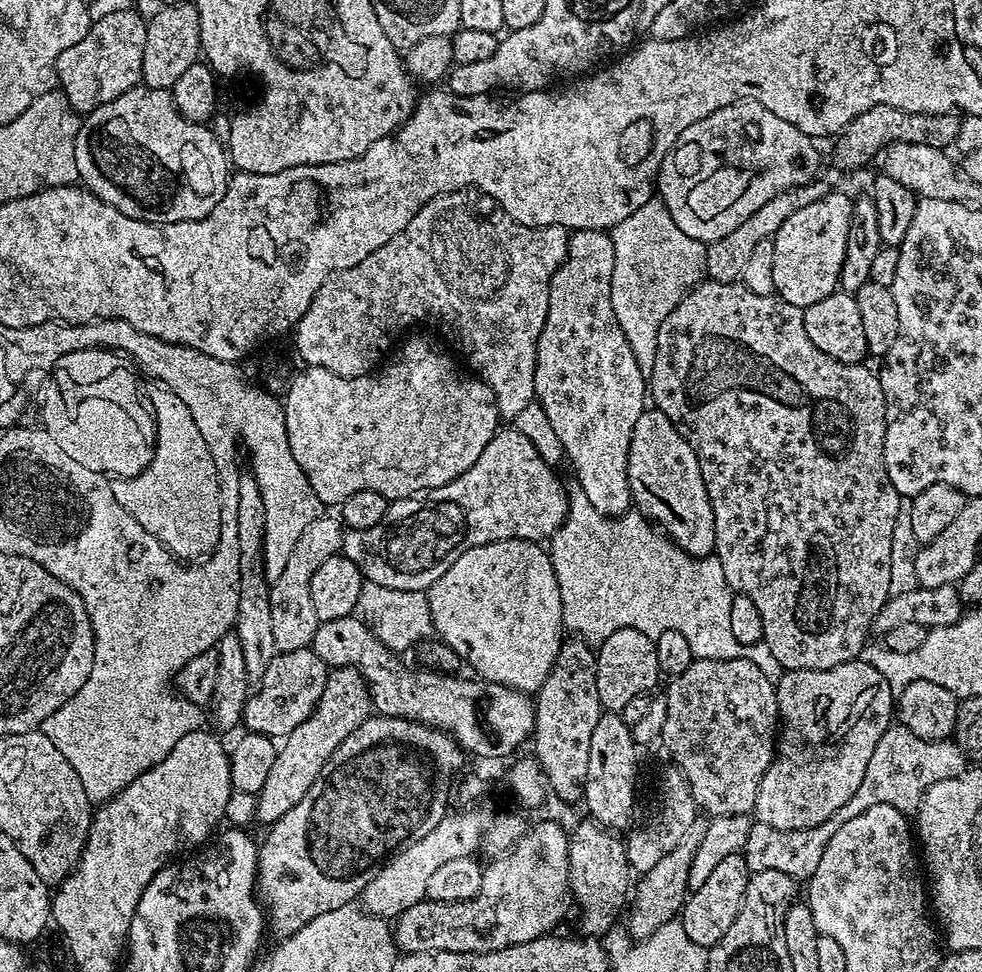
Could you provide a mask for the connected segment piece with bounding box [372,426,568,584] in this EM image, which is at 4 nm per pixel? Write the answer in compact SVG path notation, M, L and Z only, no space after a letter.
M513 426L501 427L492 437L490 442L486 446L486 450L482 450L482 454L478 454L478 462L470 470L466 470L458 478L454 478L450 482L446 482L442 486L437 488L431 488L428 493L421 499L420 496L410 496L406 500L394 500L389 503L386 514L382 518L382 522L378 526L374 526L372 529L382 532L382 540L384 546L384 554L388 558L396 558L400 556L402 562L390 562L390 568L392 564L402 568L402 570L395 570L401 572L403 575L418 575L424 576L424 572L428 572L428 576L432 576L432 584L438 582L438 578L442 578L442 574L446 574L446 570L450 570L450 566L454 566L454 562L458 562L458 558L462 558L462 554L466 554L466 550L471 548L477 548L478 546L486 546L487 544L493 544L494 542L502 542L503 540L530 540L533 542L544 542L557 532L562 526L562 522L566 518L568 513L568 493L566 491L565 481L560 481L556 477L557 469L542 460L539 456L538 450L534 448L534 443L530 442L530 439L525 435L520 434Z

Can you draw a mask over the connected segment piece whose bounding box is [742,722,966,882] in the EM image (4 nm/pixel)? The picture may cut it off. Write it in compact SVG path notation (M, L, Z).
M893 723L884 731L882 738L878 738L878 746L874 746L874 754L870 754L866 775L862 777L854 798L850 798L846 806L834 810L826 822L794 830L778 830L769 824L753 823L750 838L746 838L742 849L749 873L782 870L782 874L790 874L797 882L807 881L814 870L818 870L818 862L826 846L830 846L830 838L834 838L834 834L838 834L839 828L846 826L846 822L858 818L858 814L866 814L870 806L879 804L894 806L894 810L905 814L915 813L931 784L946 778L958 778L965 772L964 759L966 753L954 739L923 740L918 738L918 734L906 730L903 724Z

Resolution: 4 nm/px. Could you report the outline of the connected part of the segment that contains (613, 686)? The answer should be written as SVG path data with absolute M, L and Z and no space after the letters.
M637 628L614 630L610 638L599 641L595 653L598 698L604 712L620 714L626 702L632 701L638 695L651 693L652 687L662 680L656 641L653 637L642 634L642 630Z

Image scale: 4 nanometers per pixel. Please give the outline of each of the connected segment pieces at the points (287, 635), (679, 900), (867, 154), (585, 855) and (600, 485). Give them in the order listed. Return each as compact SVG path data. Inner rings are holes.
M321 514L299 535L287 559L286 568L277 580L271 581L270 623L274 626L277 652L293 652L311 645L318 621L310 599L310 578L314 578L314 570L318 570L326 558L337 555L343 549L345 531L335 515Z
M689 819L686 827L679 833L674 850L670 850L666 858L661 858L649 872L643 873L635 881L630 907L626 912L628 932L633 936L633 941L639 942L654 934L664 923L677 919L678 913L683 909L686 893L689 891L690 862L694 862L694 854L698 846L702 846L702 838L708 829L708 820L700 819L702 820Z
M880 103L852 119L835 137L834 162L842 168L858 168L868 160L873 161L880 150L898 141L945 149L955 143L960 121L955 113L898 110Z
M584 818L576 829L571 829L568 837L568 891L574 904L576 900L577 906L580 907L580 928L584 931L581 933L588 938L604 938L615 926L616 919L619 916L621 919L634 884L634 873L628 865L627 843L616 836L619 835L613 829L605 828L591 818Z
M577 228L569 235L568 253L552 275L548 287L546 326L538 338L534 386L536 400L544 407L564 447L567 463L572 463L575 483L582 486L590 504L602 515L619 518L633 507L633 490L628 481L628 451L634 434L634 422L646 411L646 377L618 326L612 305L614 242L607 231Z

